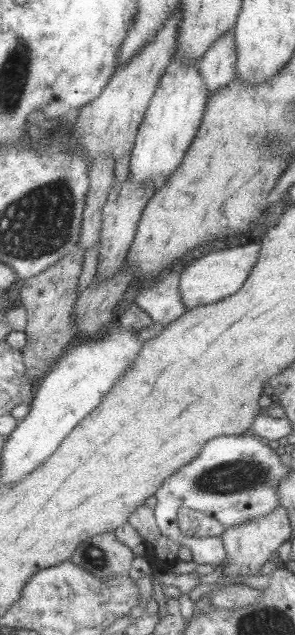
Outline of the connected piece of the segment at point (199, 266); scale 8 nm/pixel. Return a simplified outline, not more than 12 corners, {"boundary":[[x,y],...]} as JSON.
{"boundary":[[246,243],[187,264],[188,309],[220,302],[248,280],[262,250]]}

